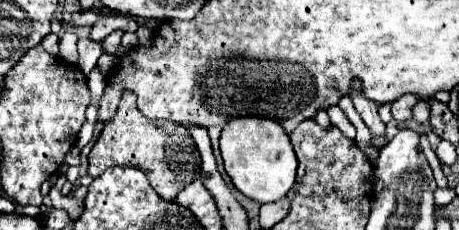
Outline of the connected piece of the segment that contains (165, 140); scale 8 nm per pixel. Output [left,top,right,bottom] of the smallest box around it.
[89,91,201,201]

